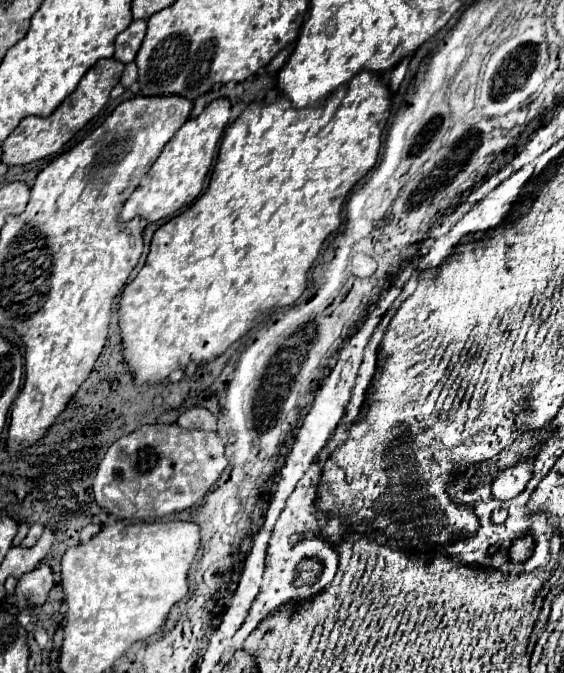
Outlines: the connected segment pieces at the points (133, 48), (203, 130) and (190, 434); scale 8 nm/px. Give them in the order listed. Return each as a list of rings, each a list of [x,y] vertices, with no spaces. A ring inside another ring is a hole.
[[[134,20],[124,32],[118,34],[116,38],[116,52],[114,52],[114,58],[128,64],[136,58],[140,46],[142,46],[142,40],[146,36],[146,20]]]
[[[218,98],[210,102],[202,110],[202,114],[186,120],[182,128],[174,134],[174,138],[162,148],[158,160],[150,166],[146,176],[140,180],[138,188],[126,200],[120,220],[126,222],[126,220],[132,220],[134,216],[140,216],[148,222],[156,222],[192,204],[204,188],[206,174],[214,162],[218,140],[228,120],[230,120],[230,100],[228,98]]]
[[[144,424],[108,448],[92,488],[96,502],[116,518],[148,520],[182,512],[200,502],[226,466],[224,444],[216,432],[188,430],[178,424]]]

